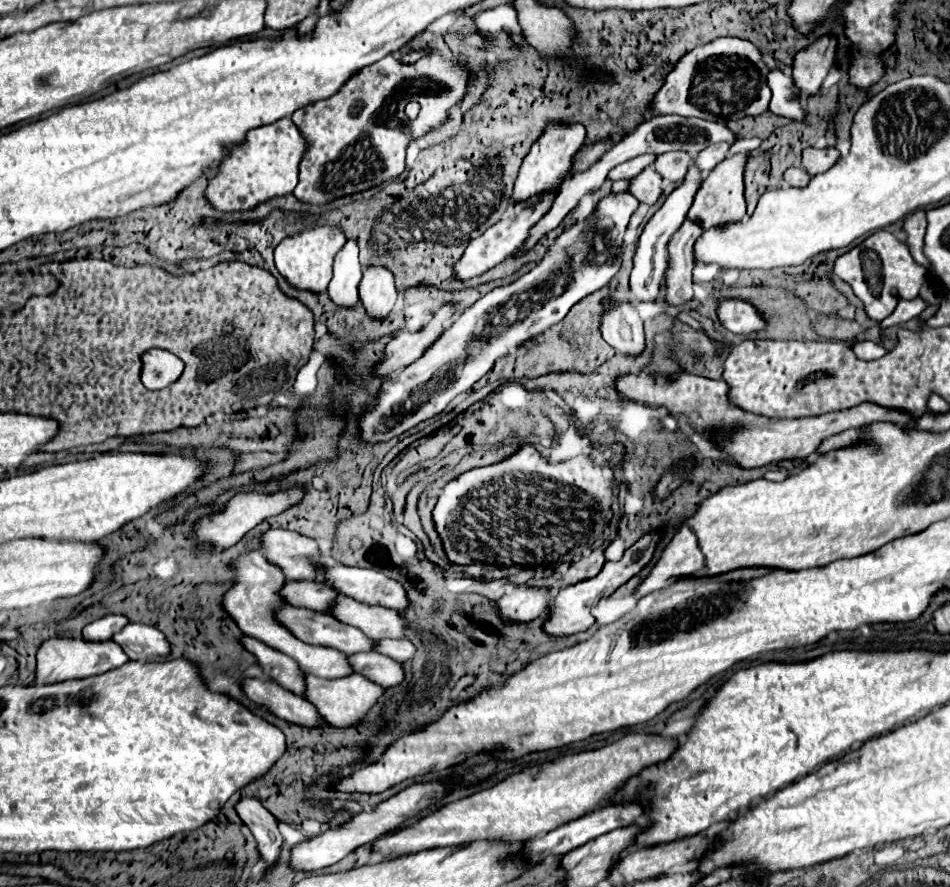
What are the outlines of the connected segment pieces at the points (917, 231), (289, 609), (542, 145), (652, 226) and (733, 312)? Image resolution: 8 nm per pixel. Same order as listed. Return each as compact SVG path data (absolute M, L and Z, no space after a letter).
M916 211L914 215L910 215L904 221L904 231L908 233L908 245L912 251L912 257L922 263L924 267L928 267L928 259L922 253L922 243L924 243L924 233L926 233L926 215L924 211Z
M286 605L278 613L278 621L284 623L298 639L312 645L334 647L348 655L376 649L376 641L372 641L372 637L364 635L358 627L340 623L332 615Z
M548 121L542 135L534 141L530 153L524 157L520 167L516 185L514 185L514 201L524 201L532 195L540 195L546 189L556 187L568 173L572 155L580 149L586 139L586 127L582 123L566 123L566 121Z
M690 165L686 181L668 195L664 205L646 223L646 227L640 235L640 243L638 243L638 249L636 249L636 255L634 255L634 269L632 269L632 275L630 275L630 291L632 291L630 303L632 305L634 303L654 303L658 299L660 287L662 287L662 281L664 281L664 275L666 275L666 269L668 269L668 243L670 243L672 235L680 229L680 223L684 223L686 213L692 205L692 199L698 191L700 183L702 183L700 171L694 165Z
M736 299L722 301L718 305L718 317L728 331L742 333L742 335L760 331L766 325L766 321L758 315L758 311L750 303L736 301Z

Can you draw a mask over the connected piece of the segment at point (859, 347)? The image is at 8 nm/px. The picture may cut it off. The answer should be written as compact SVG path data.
M854 339L850 347L852 347L852 351L856 351L856 355L858 355L860 359L866 359L866 361L880 359L880 357L884 357L884 355L888 353L886 347L874 343L874 341L858 341L858 339Z

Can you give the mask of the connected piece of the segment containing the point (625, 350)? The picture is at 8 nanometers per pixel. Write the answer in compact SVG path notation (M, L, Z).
M608 299L608 311L602 317L602 337L618 353L626 357L636 357L646 349L642 319L630 303L618 307Z

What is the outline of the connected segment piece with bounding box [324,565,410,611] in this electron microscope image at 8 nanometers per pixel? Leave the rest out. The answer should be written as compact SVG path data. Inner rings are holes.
M334 565L328 567L328 575L324 577L330 581L342 595L348 595L356 601L364 601L368 605L382 605L388 609L408 609L408 593L396 579L388 579L380 571L348 567L348 565Z

